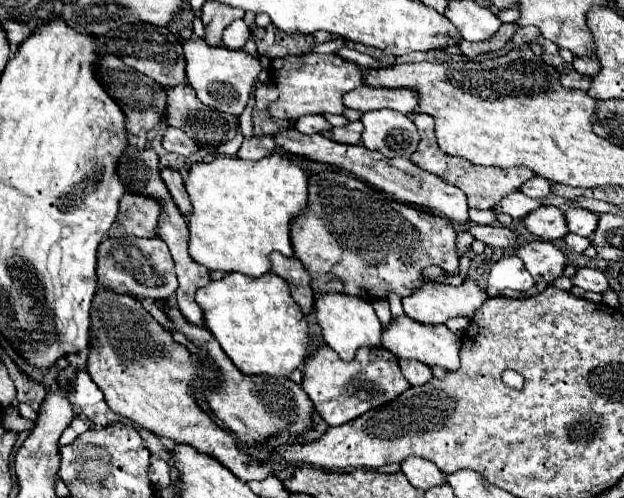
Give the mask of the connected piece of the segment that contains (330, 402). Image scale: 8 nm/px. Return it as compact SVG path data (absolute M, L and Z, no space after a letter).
M324 346L318 350L316 356L306 360L304 366L304 380L302 380L302 390L310 396L314 408L318 414L330 424L330 426L340 426L346 424L364 412L378 408L402 392L406 392L410 384L400 372L398 358L388 352L386 348L362 348L358 350L356 358L352 362L340 360L340 356Z

